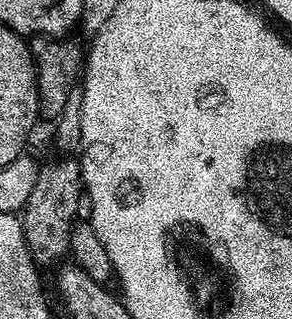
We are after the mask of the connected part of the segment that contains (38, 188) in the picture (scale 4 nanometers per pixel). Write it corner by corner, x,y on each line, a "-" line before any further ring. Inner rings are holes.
72,156
60,157
64,158
40,166
40,175
34,184
34,192
30,192
30,200
22,211
26,244
34,262
40,268
45,268
51,262
59,263
69,257
72,230
78,221
76,213
79,212
80,206
82,210
79,161

